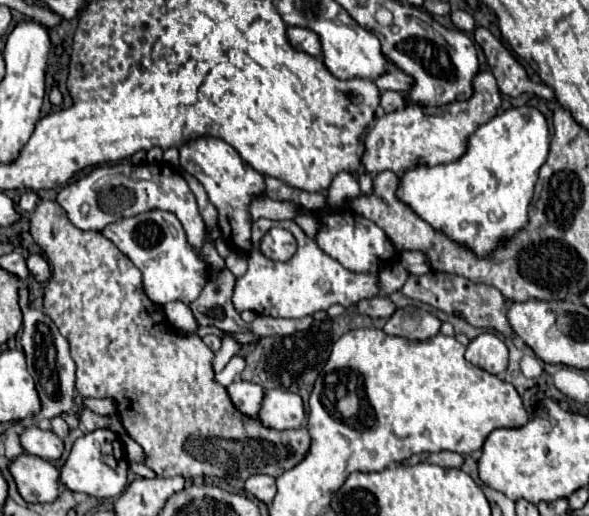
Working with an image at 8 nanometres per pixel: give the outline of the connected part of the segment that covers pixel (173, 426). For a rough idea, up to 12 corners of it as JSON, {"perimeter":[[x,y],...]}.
{"perimeter":[[39,200],[77,390],[169,476],[279,476],[305,428],[233,408],[101,232]]}

